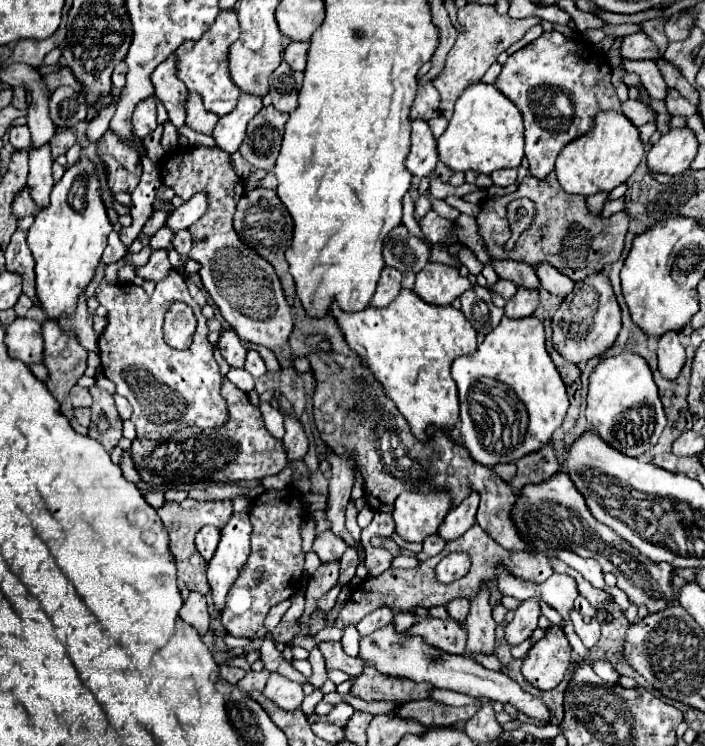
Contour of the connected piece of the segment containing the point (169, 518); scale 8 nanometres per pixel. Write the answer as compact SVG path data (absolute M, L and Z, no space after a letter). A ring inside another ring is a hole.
M186 498L182 504L172 504L172 502L166 502L160 510L158 510L158 516L162 518L168 534L170 534L170 552L174 554L174 560L176 560L176 566L178 566L178 578L194 592L200 592L200 594L208 594L210 592L210 586L206 582L206 568L208 568L208 562L200 556L200 552L196 552L196 546L194 546L194 536L196 532L206 526L206 524L212 524L216 528L224 528L224 524L230 520L232 516L232 500L226 498L226 500L214 500L214 502L196 502L192 498Z

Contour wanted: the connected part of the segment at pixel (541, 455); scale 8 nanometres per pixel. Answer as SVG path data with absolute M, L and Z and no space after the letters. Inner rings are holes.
M546 444L542 450L532 452L522 460L518 460L516 466L518 466L518 474L516 478L512 478L510 486L516 494L520 494L520 488L524 488L526 484L542 484L544 480L554 476L558 470L558 460L554 448Z

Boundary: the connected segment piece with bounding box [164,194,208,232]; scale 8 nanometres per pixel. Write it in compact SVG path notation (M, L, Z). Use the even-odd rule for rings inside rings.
M196 194L192 200L184 202L180 208L176 208L164 222L166 228L170 228L172 232L190 228L206 210L206 194Z

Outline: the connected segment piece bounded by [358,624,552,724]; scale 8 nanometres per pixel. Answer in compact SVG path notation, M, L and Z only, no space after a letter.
M392 624L372 632L370 636L360 638L358 656L364 662L372 662L382 674L388 674L388 676L402 676L402 678L410 678L414 682L430 682L436 688L448 688L448 690L462 692L462 694L468 694L474 698L488 698L488 700L496 700L500 704L512 704L518 708L518 712L526 714L528 718L532 718L536 722L548 724L552 718L552 714L542 698L524 692L518 686L518 682L514 682L506 674L492 672L472 658L454 656L454 654L446 654L438 648L432 648L418 636L408 638L406 634L398 634L398 632L394 632Z

